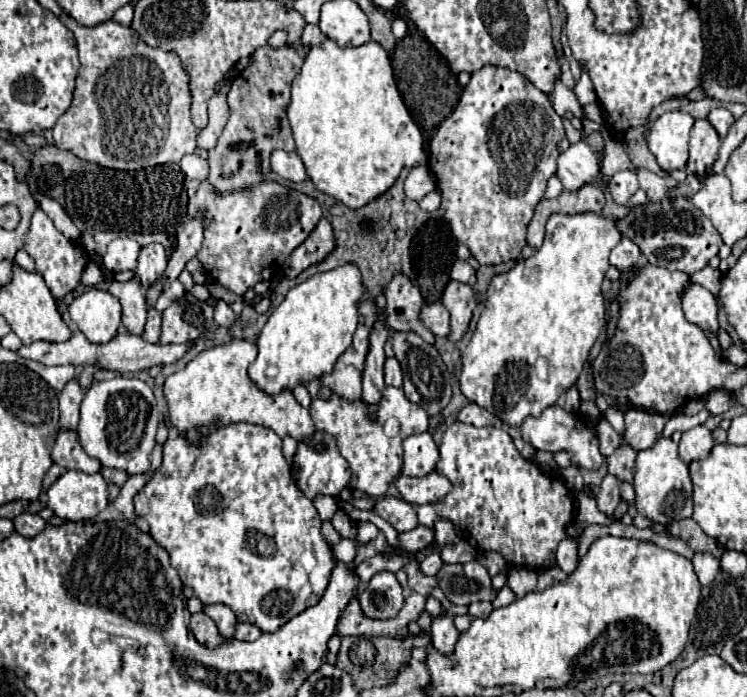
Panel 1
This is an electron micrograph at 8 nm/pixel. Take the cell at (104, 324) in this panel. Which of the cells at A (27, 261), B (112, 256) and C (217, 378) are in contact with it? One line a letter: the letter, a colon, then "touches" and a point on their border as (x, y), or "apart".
A: apart
B: apart
C: apart

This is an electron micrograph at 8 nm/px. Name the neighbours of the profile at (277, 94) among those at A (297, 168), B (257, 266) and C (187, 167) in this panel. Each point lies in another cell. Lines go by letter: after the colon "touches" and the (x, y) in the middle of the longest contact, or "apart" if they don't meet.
A: touches (275, 150)
B: touches (234, 189)
C: touches (208, 168)

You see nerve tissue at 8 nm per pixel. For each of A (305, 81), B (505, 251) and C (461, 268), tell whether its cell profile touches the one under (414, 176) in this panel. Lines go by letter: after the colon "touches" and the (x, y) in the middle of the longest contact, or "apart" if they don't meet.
A: touches (418, 165)
B: touches (432, 174)
C: apart

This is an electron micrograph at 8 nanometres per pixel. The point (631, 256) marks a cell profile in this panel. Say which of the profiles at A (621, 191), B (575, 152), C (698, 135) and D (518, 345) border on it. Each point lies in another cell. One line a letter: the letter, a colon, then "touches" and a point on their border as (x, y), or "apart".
A: apart
B: apart
C: apart
D: touches (611, 250)

